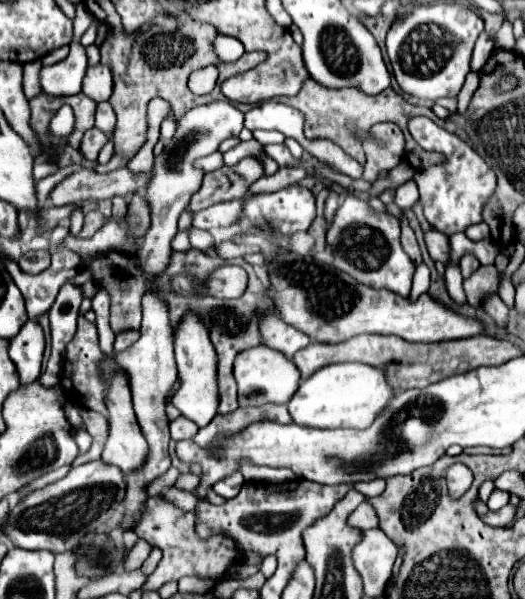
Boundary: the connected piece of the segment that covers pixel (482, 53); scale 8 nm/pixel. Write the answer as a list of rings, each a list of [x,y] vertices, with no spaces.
[[[482,32],[476,42],[474,54],[472,54],[472,70],[474,72],[478,72],[480,66],[484,66],[484,62],[490,58],[492,50],[494,50],[494,38],[488,32]]]

